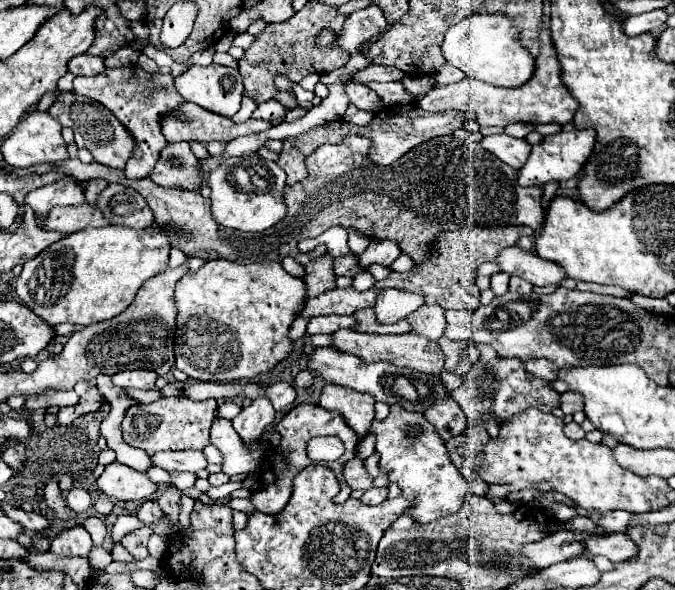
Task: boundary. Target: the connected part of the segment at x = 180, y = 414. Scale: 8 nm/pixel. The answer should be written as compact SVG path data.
M164 397L150 405L134 405L126 411L122 421L124 441L132 447L144 449L148 455L158 451L204 449L210 443L210 425L214 417L214 399L192 401L188 397Z

